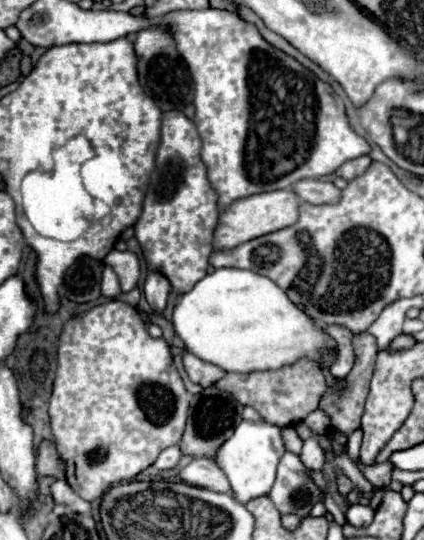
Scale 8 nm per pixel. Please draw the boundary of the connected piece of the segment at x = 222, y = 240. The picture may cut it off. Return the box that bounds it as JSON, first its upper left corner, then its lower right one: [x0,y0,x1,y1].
[214,189,300,249]

